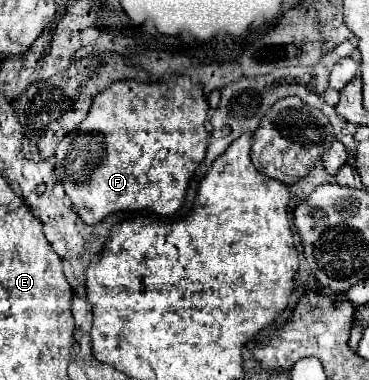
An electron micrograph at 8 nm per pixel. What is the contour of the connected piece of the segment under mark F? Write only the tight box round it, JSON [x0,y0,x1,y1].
[55,75,209,225]

